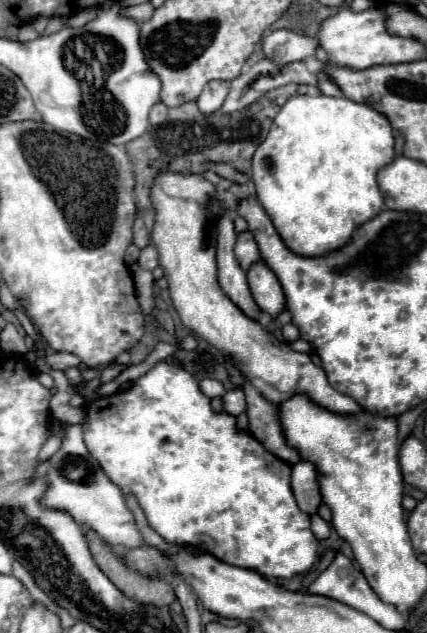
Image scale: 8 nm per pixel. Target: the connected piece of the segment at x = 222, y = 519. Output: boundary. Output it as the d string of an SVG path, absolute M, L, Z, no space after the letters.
M160 362L150 372L146 372L142 378L138 378L132 388L128 388L124 392L116 392L112 396L102 396L102 398L90 402L86 406L86 416L88 416L88 420L84 424L84 442L90 450L90 454L102 464L106 476L116 486L120 486L122 492L132 492L138 498L138 504L144 510L148 524L168 542L176 542L182 546L196 546L198 550L218 556L218 560L232 564L232 566L258 568L258 572L268 578L292 578L294 574L308 572L312 568L312 564L316 562L318 540L314 538L314 534L310 530L310 516L304 514L294 500L294 494L290 488L290 466L284 460L270 454L252 434L238 432L234 416L230 416L226 412L216 414L210 406L210 398L200 392L196 378L190 372L186 372L184 368L174 366L172 362Z

